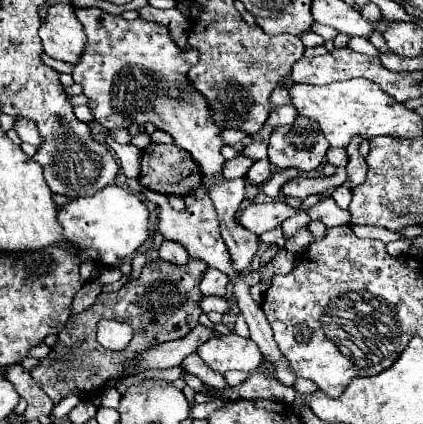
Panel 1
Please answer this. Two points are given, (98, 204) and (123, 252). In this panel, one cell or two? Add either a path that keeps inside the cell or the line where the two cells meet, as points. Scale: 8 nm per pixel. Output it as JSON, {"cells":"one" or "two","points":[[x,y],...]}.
{"cells":"one","points":[[104,228]]}

